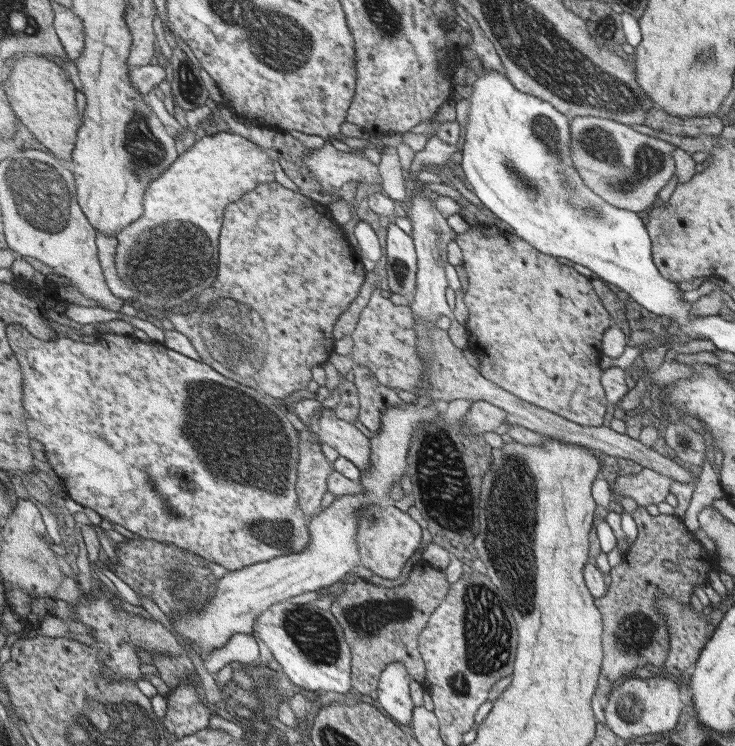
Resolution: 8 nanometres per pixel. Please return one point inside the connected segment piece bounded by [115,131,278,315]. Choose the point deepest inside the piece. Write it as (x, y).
(156, 255)

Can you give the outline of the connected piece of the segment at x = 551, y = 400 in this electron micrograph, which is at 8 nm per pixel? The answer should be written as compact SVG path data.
M469 225L469 229L454 240L461 249L462 266L467 274L463 304L468 318L464 328L468 342L475 344L479 356L483 356L478 372L499 388L548 412L583 426L601 425L607 402L597 368L597 354L601 335L611 325L611 320L602 304L597 302L589 280L575 268L560 264L554 256L539 252L515 234L502 232L489 236L481 232L487 232L485 225L483 230Z

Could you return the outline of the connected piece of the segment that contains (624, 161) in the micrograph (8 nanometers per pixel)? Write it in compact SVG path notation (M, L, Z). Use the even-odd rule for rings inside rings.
M593 116L572 117L570 123L570 148L575 148L575 168L579 174L588 174L587 188L590 188L597 196L602 197L607 203L617 208L631 209L631 212L639 212L652 204L658 203L658 192L667 184L674 174L674 162L671 152L674 146L639 134L630 125L621 124L619 121L609 120Z

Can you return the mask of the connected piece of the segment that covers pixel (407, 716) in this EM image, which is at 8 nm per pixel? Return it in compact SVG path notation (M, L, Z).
M401 662L388 664L377 686L377 704L401 725L410 724L413 703L409 696L409 681L413 680Z

